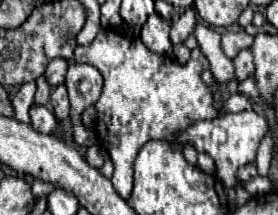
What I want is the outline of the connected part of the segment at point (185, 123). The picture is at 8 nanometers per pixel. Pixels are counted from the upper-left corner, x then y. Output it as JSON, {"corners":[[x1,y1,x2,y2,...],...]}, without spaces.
{"corners":[[104,27,90,45,76,47,74,59,76,63,94,65,104,77,104,91,96,103,96,129,102,147,106,147,114,163,112,183,124,199,132,193,132,167,144,143,150,139,176,143,176,133,188,129,192,123,216,117,212,91,200,77,210,67,200,49,192,51,186,65,178,65,168,57,148,51,138,37,126,37]]}

